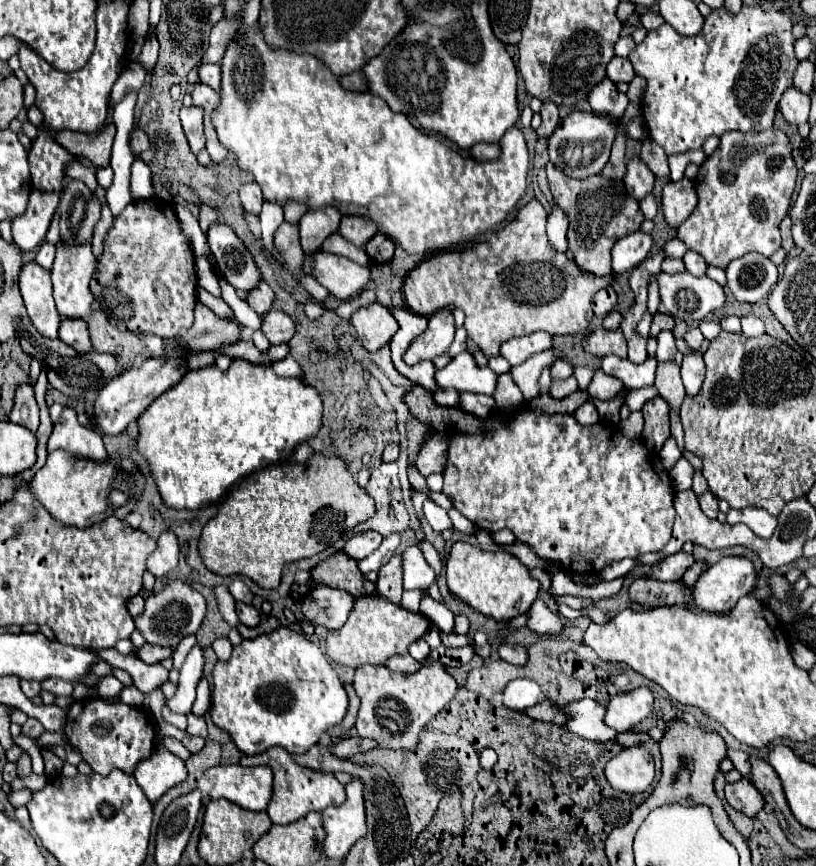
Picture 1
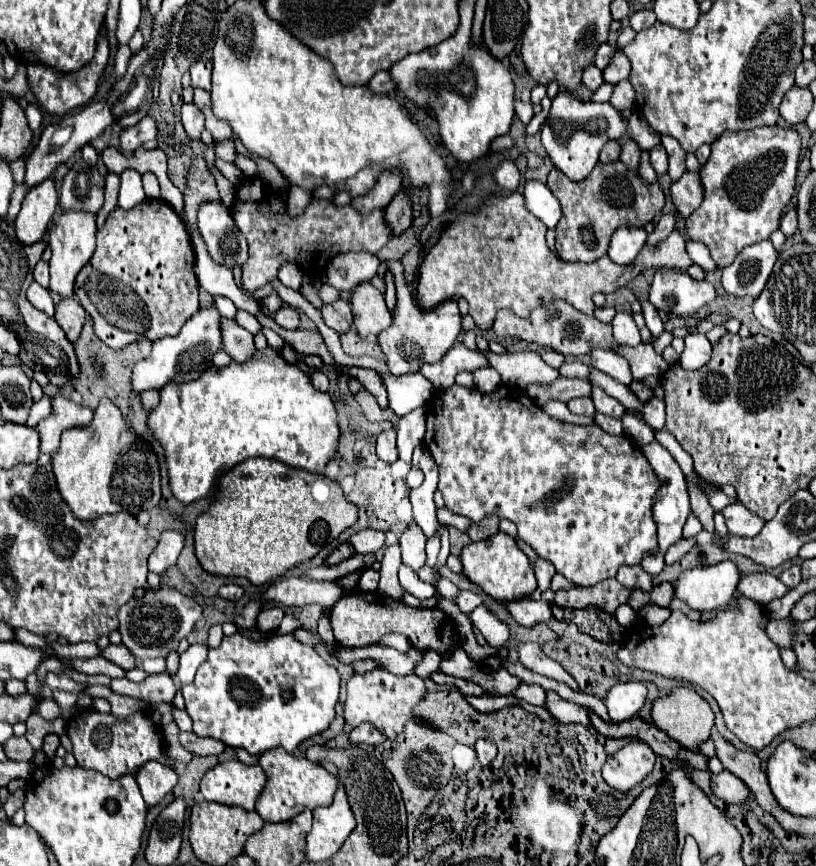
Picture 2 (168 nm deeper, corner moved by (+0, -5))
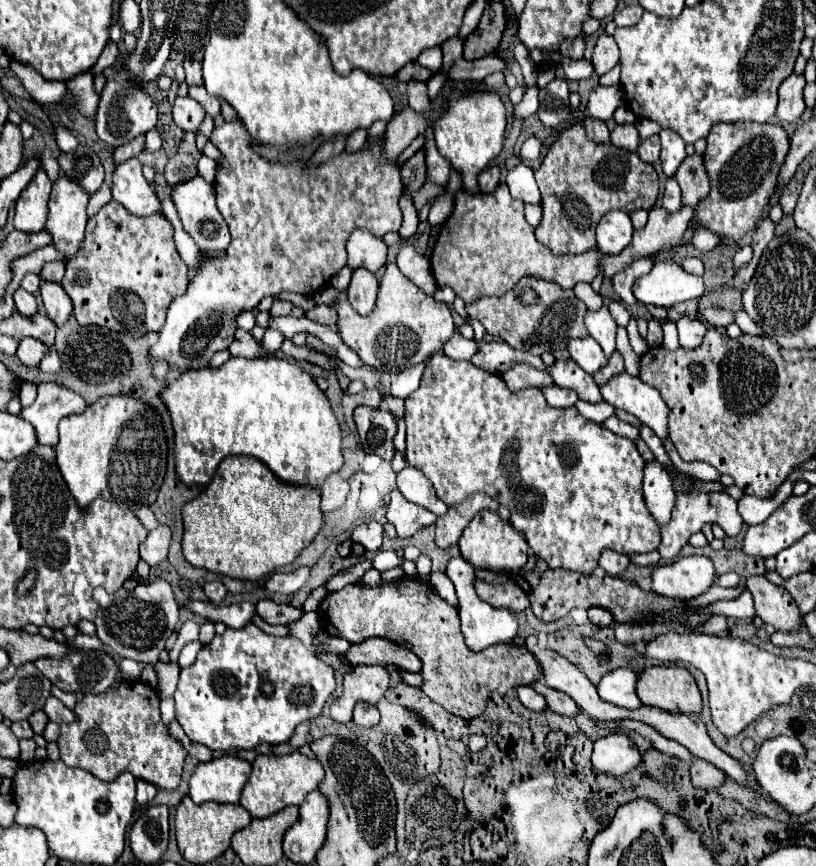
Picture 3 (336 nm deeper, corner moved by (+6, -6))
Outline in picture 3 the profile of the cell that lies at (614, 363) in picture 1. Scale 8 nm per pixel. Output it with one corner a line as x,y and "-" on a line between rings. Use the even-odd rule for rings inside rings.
592,337
572,339
568,343
568,351
570,351
570,357
590,375
594,375
596,371
600,371
602,367
608,365
608,357
604,355
602,347

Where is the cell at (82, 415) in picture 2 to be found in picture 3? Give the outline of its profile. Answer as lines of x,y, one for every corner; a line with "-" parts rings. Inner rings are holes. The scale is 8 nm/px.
40,383
36,401
22,411
22,419
32,423
40,445
58,443
58,421
68,415
84,413
84,399
58,383

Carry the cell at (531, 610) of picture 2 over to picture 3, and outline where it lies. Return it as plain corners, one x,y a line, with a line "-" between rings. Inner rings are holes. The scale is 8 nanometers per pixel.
476,581
476,591
478,591
480,599
484,599
486,603
490,603
496,609
510,609
514,613
530,609
528,593
520,585
514,585
514,583
488,585
482,581

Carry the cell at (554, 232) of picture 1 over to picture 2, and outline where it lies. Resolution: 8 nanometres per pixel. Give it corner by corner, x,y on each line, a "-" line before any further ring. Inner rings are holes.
526,180
522,196
526,198
526,208
538,216
548,228
554,228
560,220
560,202
540,180

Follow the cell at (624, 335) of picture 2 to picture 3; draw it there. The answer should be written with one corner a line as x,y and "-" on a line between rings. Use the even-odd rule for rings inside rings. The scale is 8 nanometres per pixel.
602,307
600,311
588,311
586,313
586,327
590,335
600,343
604,353
610,357
616,351
616,331
618,325
614,317
610,315
608,307

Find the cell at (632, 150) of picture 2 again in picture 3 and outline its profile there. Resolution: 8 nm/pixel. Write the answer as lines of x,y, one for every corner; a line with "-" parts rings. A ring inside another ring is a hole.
616,125
616,129
610,133
610,141
620,149
636,151
638,149
638,131
634,125

